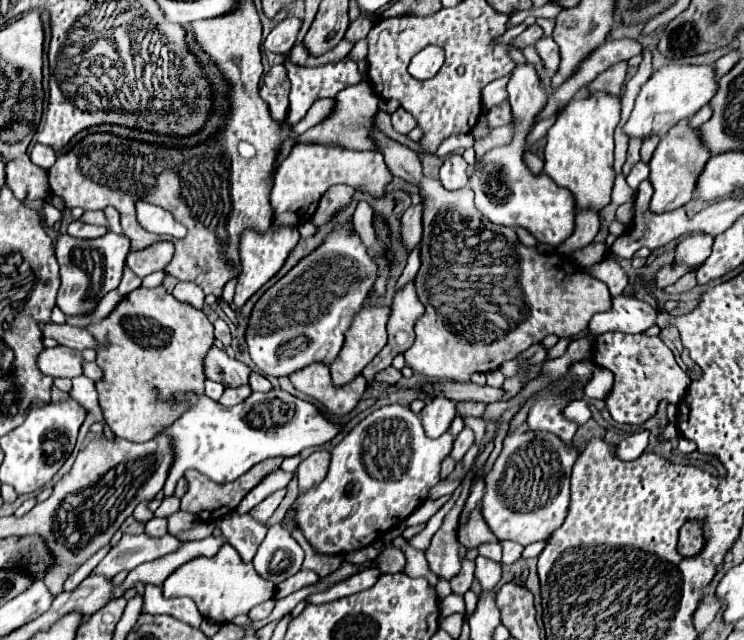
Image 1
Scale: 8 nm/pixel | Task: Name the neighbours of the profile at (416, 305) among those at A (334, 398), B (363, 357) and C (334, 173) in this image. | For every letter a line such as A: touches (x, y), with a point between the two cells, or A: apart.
A: touches (365, 380)
B: touches (385, 343)
C: apart

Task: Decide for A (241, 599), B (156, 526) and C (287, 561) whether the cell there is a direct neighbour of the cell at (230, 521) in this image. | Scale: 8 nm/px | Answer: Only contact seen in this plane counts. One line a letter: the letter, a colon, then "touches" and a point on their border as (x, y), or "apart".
A: touches (237, 553)
B: apart
C: touches (259, 545)

